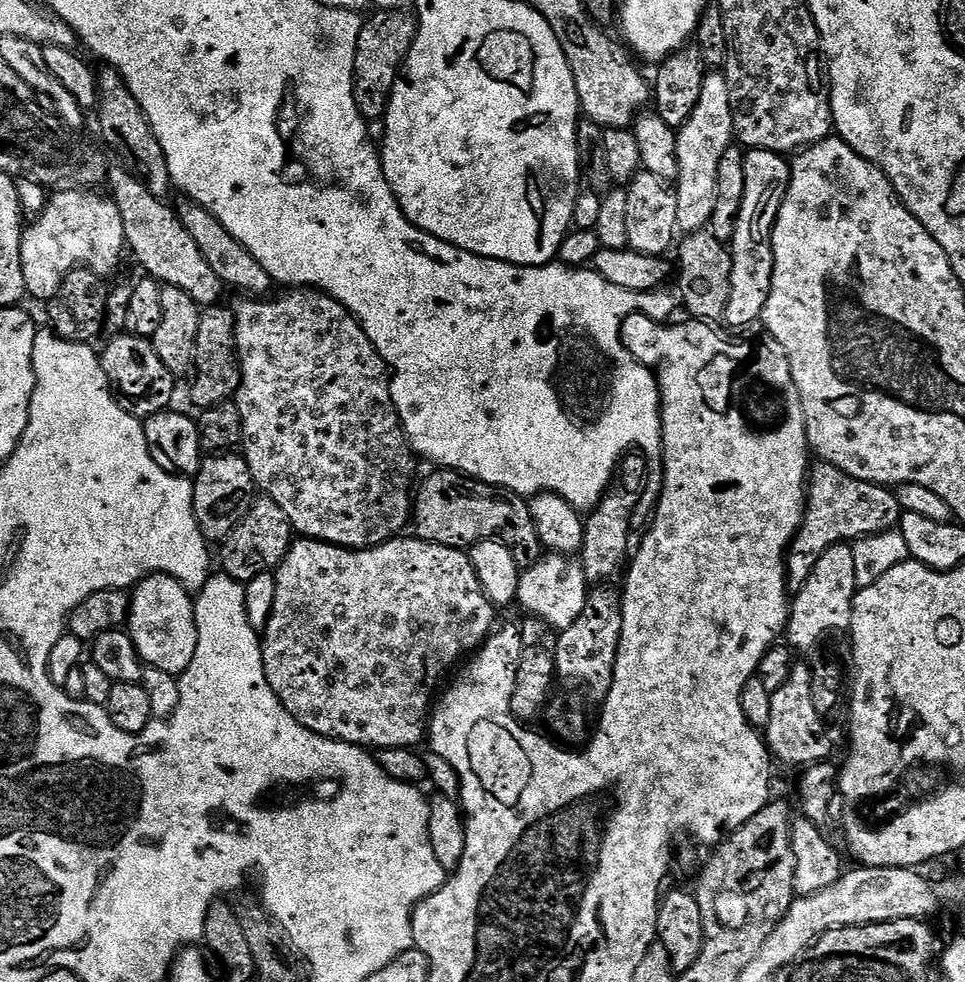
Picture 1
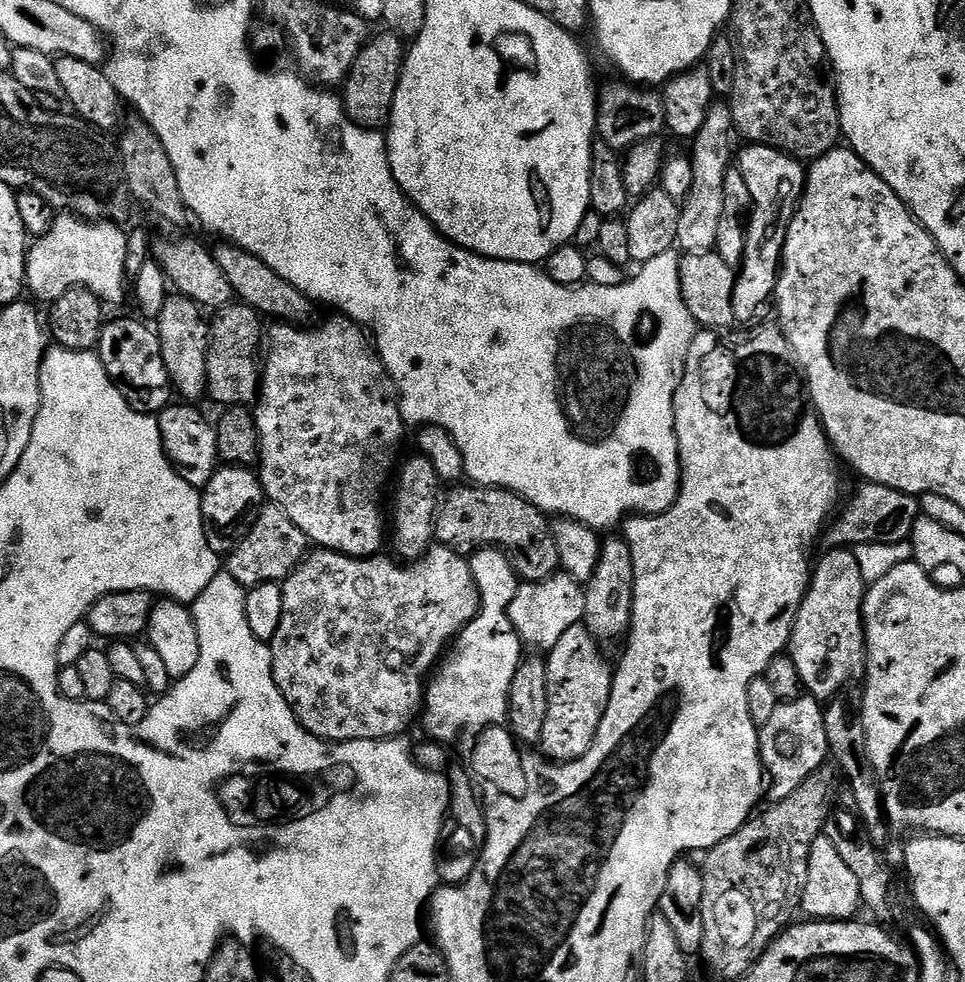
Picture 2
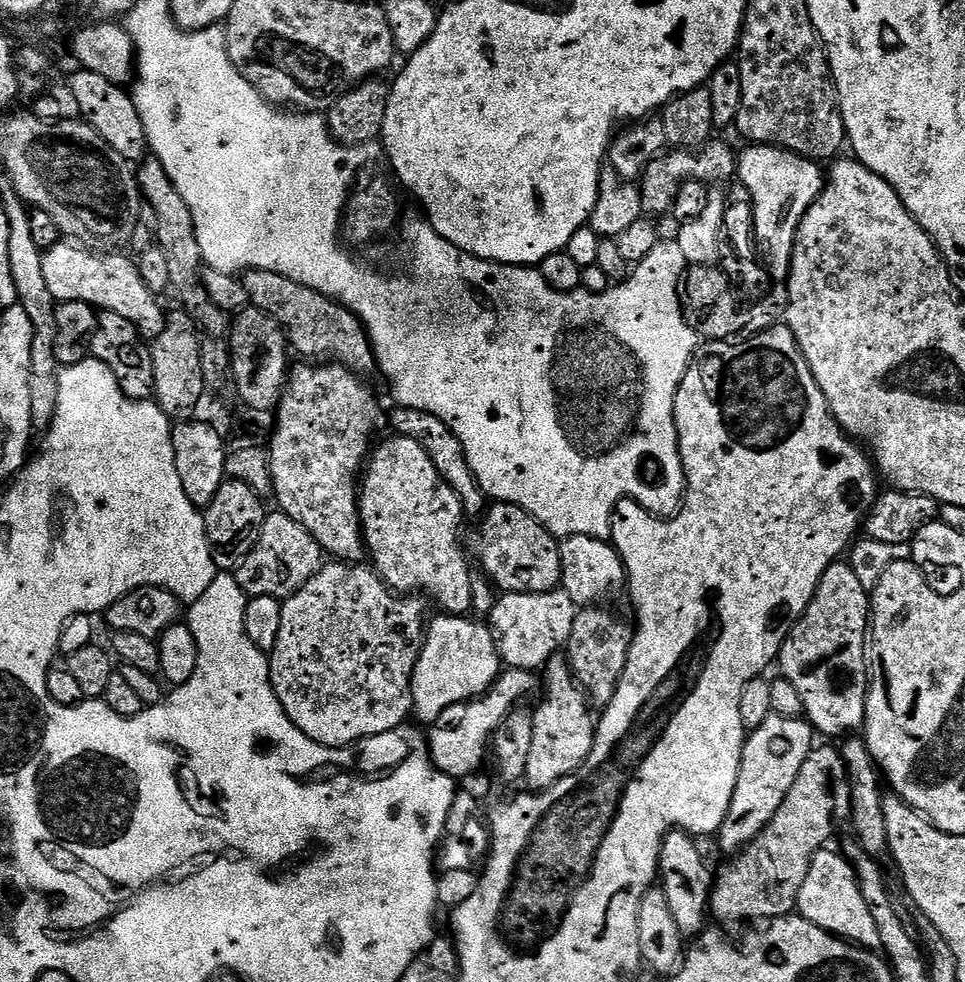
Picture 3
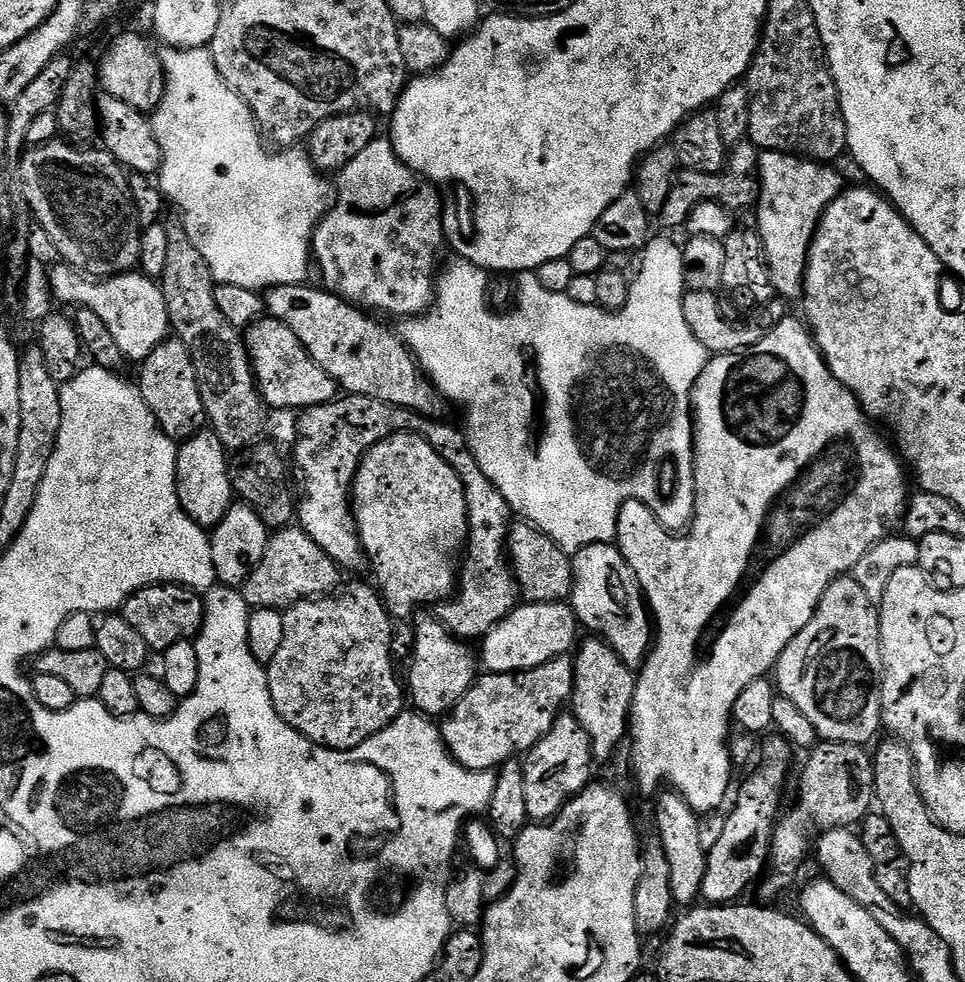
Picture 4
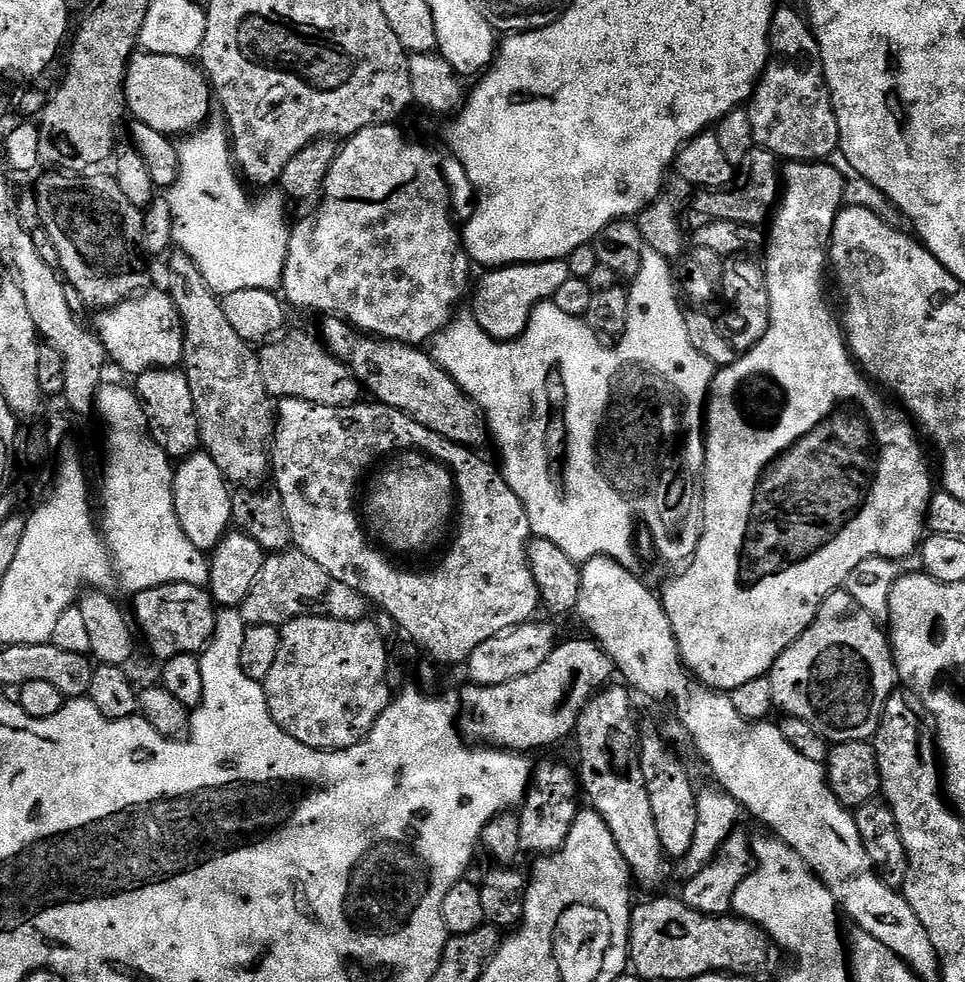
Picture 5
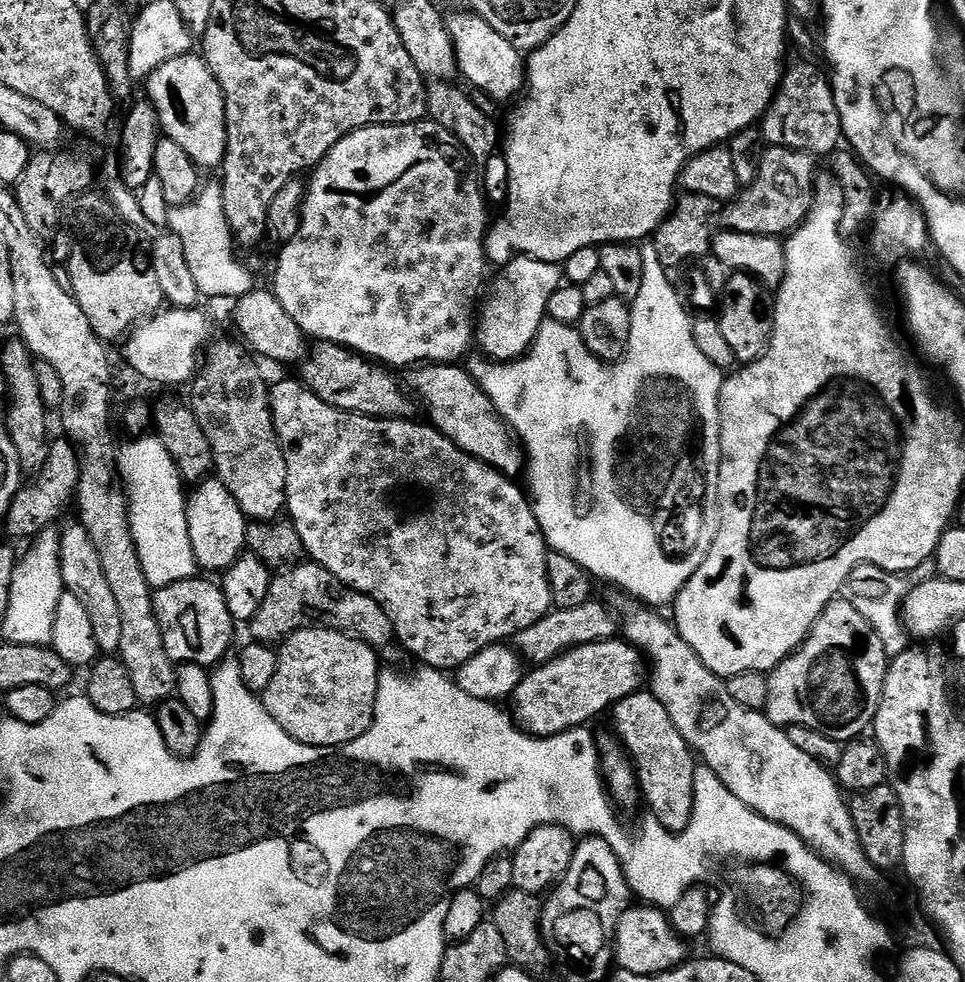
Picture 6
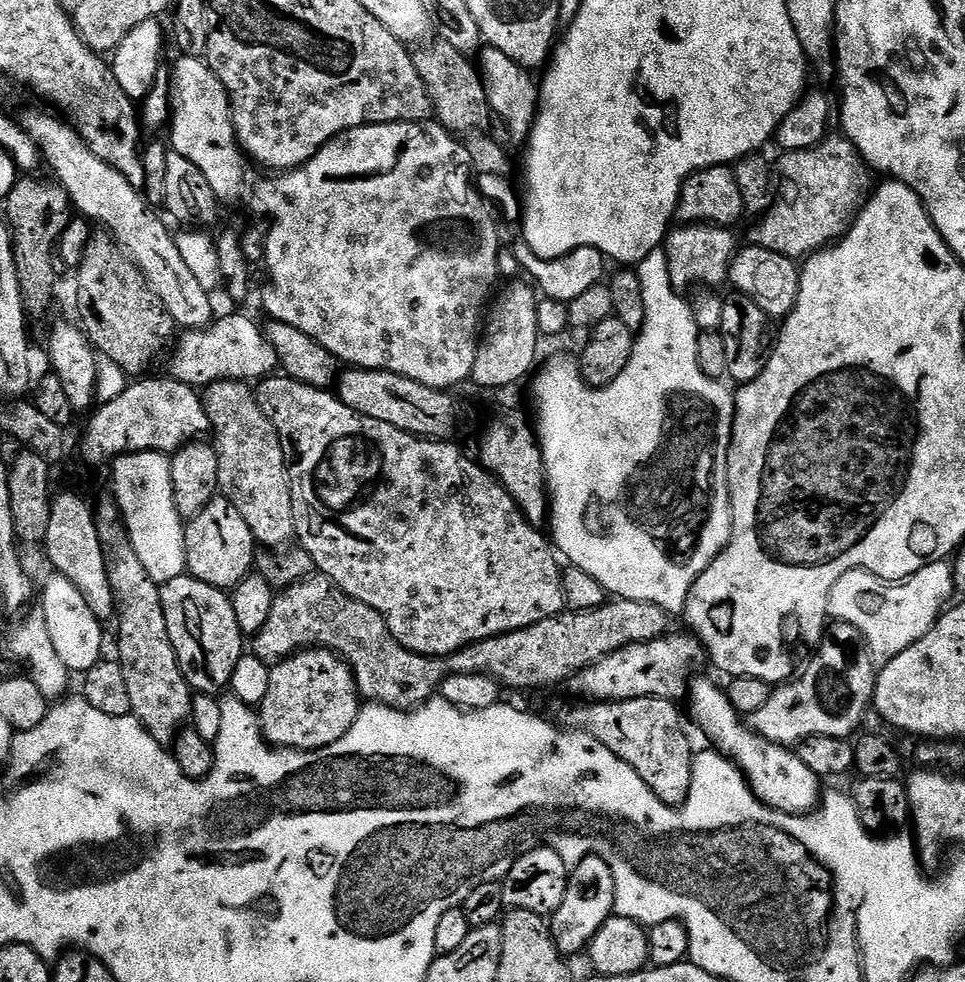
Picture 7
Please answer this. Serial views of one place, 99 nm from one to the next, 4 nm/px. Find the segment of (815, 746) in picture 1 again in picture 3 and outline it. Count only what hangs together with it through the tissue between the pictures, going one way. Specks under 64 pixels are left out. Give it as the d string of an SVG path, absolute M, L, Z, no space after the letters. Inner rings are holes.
M775 714L747 733L738 770L738 786L718 833L722 851L738 853L754 842L762 830L766 830L770 818L778 814L778 806L782 806L786 794L790 794L790 786L794 786L794 778L798 778L798 770L802 770L802 762L806 762L813 750L812 736L814 729L807 719Z

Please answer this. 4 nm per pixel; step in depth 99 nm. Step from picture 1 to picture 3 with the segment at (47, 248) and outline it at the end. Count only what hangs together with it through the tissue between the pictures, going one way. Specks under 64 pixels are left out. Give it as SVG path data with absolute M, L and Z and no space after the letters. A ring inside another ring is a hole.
M59 242L44 252L42 278L46 278L53 300L86 302L97 310L120 314L141 336L155 338L164 329L165 309L160 309L157 297L146 290L146 282L142 282L135 263L120 255L124 254L101 254L72 242Z

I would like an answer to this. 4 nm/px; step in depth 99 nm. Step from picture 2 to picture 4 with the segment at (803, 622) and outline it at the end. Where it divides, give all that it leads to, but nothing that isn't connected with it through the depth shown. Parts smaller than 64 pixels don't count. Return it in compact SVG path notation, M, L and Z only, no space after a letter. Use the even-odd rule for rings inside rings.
M845 574L838 577L834 582L830 582L830 586L822 594L822 598L818 602L818 606L814 610L808 625L782 650L780 659L774 665L774 676L775 672L774 684L778 689L779 695L790 698L790 702L794 702L794 706L798 706L798 710L802 710L802 714L806 714L806 718L810 718L810 722L814 722L814 730L821 741L833 740L834 742L846 742L847 744L871 745L870 742L875 738L876 731L881 731L882 728L880 718L880 683L884 673L884 663L882 662L882 646L880 645L880 613L877 605L866 594L866 590L862 590L862 586L858 586L858 582L851 574Z

